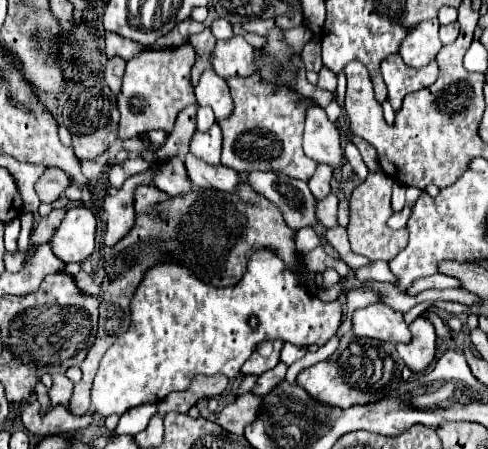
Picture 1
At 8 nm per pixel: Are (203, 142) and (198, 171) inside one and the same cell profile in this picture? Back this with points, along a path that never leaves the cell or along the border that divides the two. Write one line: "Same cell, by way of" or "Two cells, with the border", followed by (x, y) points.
Two cells, with the border (190, 153), (194, 154), (197, 158), (199, 158), (199, 160), (202, 160), (207, 164), (213, 166), (221, 165)

